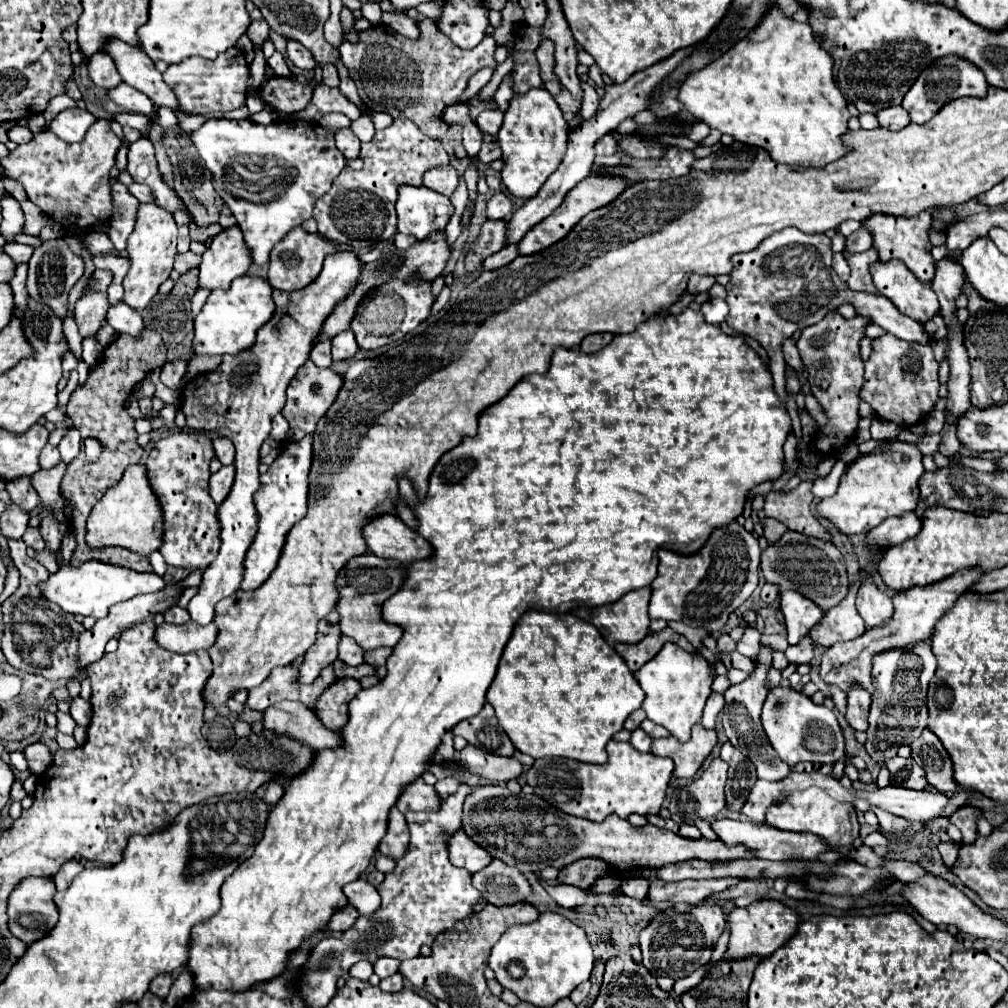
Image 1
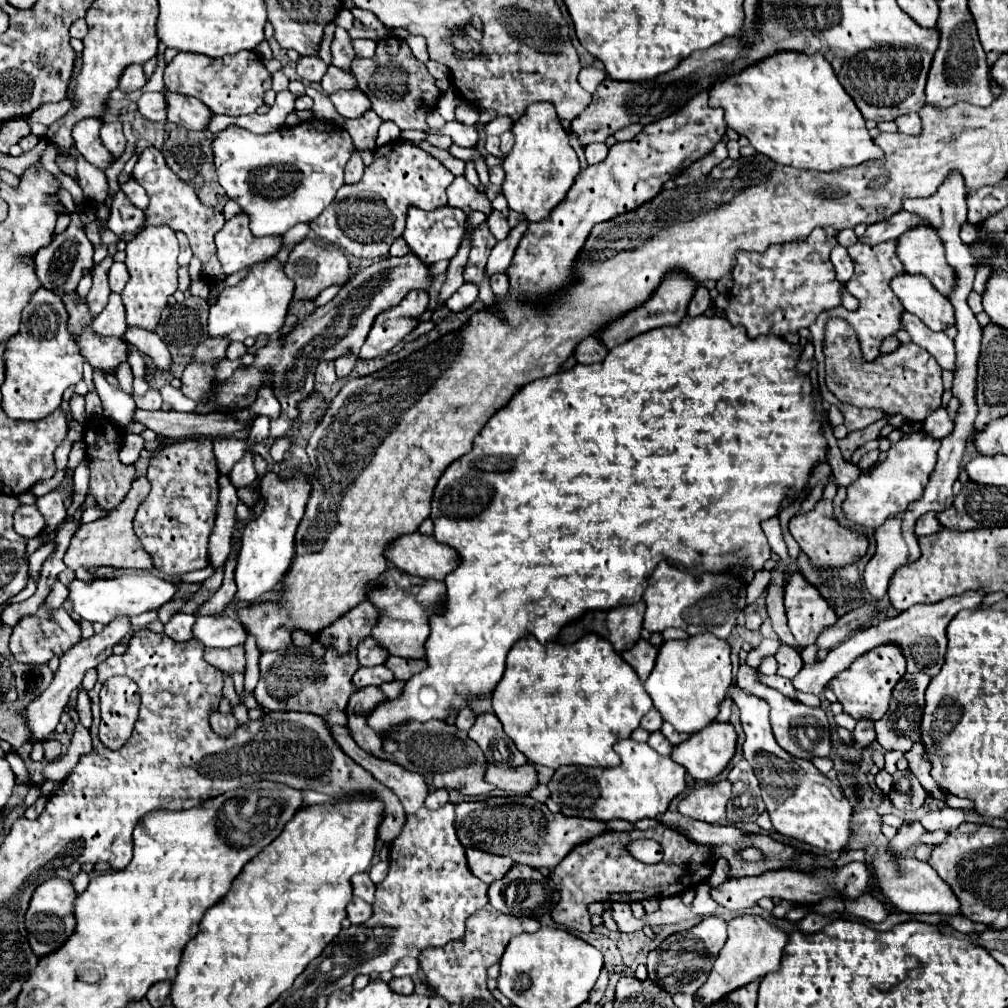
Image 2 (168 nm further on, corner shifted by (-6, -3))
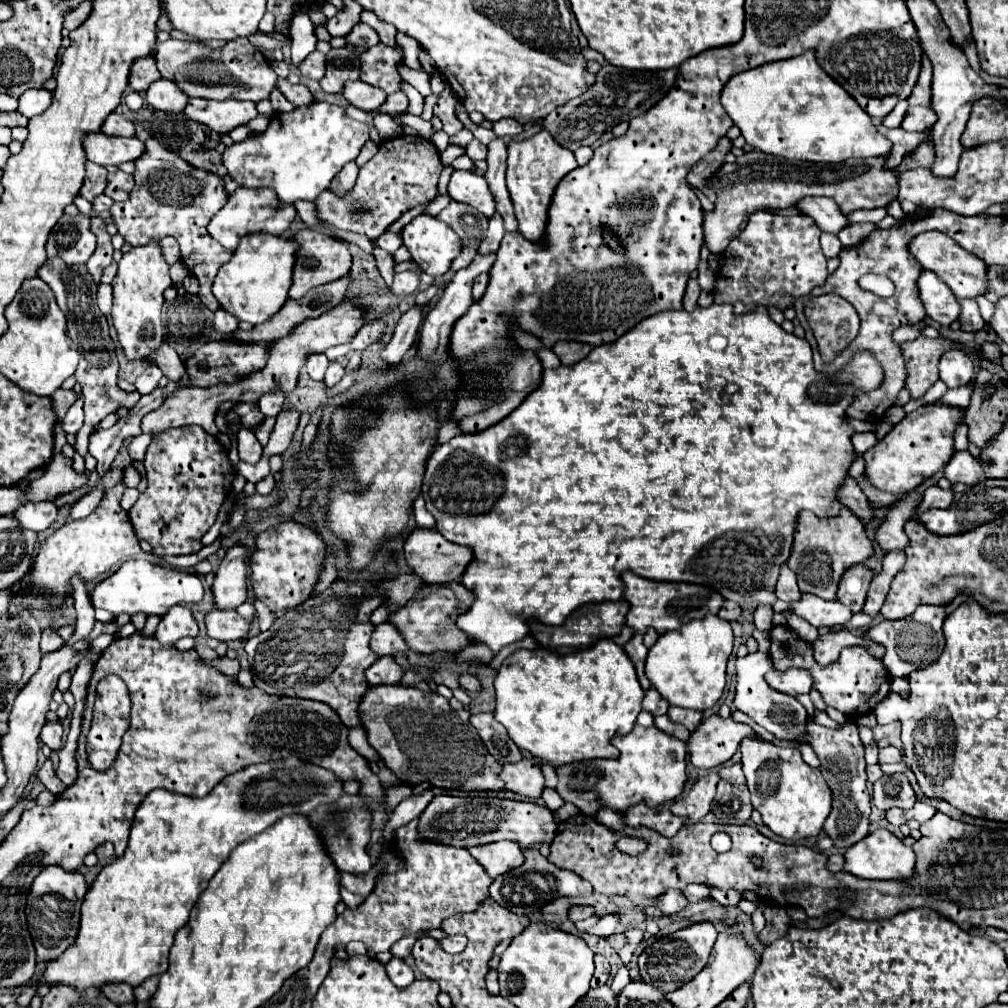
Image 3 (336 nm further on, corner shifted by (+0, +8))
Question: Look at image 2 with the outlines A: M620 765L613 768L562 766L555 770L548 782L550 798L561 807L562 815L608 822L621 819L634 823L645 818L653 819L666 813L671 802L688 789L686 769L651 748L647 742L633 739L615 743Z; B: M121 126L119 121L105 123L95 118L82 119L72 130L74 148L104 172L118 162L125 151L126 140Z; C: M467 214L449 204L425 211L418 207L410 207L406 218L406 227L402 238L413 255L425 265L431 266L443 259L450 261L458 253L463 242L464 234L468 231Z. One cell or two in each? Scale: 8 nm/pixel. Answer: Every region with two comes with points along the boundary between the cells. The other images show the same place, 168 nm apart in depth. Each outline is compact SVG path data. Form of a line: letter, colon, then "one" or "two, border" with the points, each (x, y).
A: one
B: two, border (102, 122), (99, 129), (100, 141), (117, 158)
C: one

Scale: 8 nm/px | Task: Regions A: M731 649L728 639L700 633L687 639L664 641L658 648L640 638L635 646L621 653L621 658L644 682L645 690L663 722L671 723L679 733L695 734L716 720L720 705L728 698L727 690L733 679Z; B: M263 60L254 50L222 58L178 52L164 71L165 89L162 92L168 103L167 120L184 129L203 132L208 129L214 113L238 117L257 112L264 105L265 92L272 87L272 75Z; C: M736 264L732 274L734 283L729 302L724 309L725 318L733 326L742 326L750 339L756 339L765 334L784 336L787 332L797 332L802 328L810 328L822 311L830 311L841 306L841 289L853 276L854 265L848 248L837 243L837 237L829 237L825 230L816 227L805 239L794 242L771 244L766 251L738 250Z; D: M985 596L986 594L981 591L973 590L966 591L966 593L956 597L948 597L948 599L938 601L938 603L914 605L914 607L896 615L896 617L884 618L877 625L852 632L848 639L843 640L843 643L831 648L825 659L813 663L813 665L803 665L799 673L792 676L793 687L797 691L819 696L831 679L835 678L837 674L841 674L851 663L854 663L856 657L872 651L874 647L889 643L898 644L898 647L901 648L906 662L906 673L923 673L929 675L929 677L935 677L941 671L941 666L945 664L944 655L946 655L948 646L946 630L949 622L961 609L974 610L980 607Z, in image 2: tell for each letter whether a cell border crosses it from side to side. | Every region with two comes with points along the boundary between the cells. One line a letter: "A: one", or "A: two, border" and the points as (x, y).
A: two, border (658, 648), (652, 669), (644, 682)
B: two, border (165, 89), (194, 96), (213, 113)
C: two, border (838, 244), (830, 251), (829, 260), (835, 277), (843, 285)
D: one

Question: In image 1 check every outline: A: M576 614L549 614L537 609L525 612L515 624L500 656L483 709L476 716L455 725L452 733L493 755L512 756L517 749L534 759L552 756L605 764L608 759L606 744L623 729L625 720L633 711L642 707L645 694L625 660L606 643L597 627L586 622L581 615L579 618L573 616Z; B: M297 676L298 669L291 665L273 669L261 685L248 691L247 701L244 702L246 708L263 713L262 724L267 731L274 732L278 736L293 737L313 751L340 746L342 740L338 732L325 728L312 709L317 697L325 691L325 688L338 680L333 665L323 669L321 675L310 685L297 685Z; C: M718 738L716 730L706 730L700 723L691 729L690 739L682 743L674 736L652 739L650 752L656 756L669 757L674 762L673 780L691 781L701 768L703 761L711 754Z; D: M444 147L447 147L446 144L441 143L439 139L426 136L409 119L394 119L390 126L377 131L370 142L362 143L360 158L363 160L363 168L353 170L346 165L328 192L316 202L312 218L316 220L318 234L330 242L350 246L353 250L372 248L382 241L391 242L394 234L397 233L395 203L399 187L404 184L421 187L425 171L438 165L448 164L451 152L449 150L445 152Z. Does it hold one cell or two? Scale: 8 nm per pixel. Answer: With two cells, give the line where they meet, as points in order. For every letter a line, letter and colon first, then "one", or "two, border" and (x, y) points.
A: two, border (486, 701), (494, 709), (494, 715), (500, 727), (516, 748)
B: two, border (311, 708), (301, 701), (281, 700), (273, 703), (263, 712)
C: one
D: one

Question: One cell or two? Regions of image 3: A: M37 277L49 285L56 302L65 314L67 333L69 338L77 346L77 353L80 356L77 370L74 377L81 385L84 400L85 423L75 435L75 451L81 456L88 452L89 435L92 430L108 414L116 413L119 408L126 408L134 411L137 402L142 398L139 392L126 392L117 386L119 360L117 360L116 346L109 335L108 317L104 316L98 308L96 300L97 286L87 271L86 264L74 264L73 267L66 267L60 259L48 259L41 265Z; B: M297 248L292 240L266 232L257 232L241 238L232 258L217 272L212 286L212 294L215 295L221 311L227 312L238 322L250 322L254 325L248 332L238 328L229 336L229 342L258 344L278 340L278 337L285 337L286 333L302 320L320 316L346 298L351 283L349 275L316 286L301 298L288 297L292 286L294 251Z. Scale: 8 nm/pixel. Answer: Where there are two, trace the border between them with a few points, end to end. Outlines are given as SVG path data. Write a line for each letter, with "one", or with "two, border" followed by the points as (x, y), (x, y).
A: one
B: two, border (288, 297), (268, 320), (254, 325)

